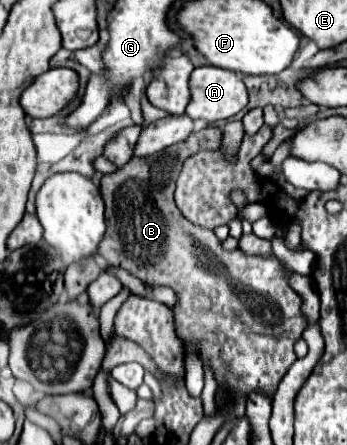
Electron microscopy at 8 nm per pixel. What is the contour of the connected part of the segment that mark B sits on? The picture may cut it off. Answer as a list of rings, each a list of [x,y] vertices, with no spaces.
[[[205,127],[189,135],[189,139],[149,157],[135,157],[121,169],[103,175],[101,195],[105,201],[105,223],[107,231],[99,243],[97,253],[115,267],[127,269],[131,275],[139,277],[149,287],[167,285],[175,291],[177,301],[171,307],[175,333],[181,339],[185,353],[187,345],[197,345],[201,361],[209,363],[217,385],[221,387],[221,397],[217,397],[219,411],[225,413],[227,403],[223,397],[227,393],[249,395],[253,391],[273,395],[281,377],[289,371],[297,359],[293,345],[305,331],[305,319],[301,315],[301,297],[287,285],[287,269],[277,257],[249,257],[235,251],[223,251],[221,241],[211,229],[191,225],[173,201],[175,181],[181,173],[181,165],[187,157],[201,149],[219,149],[223,141],[223,131],[219,127]]]

